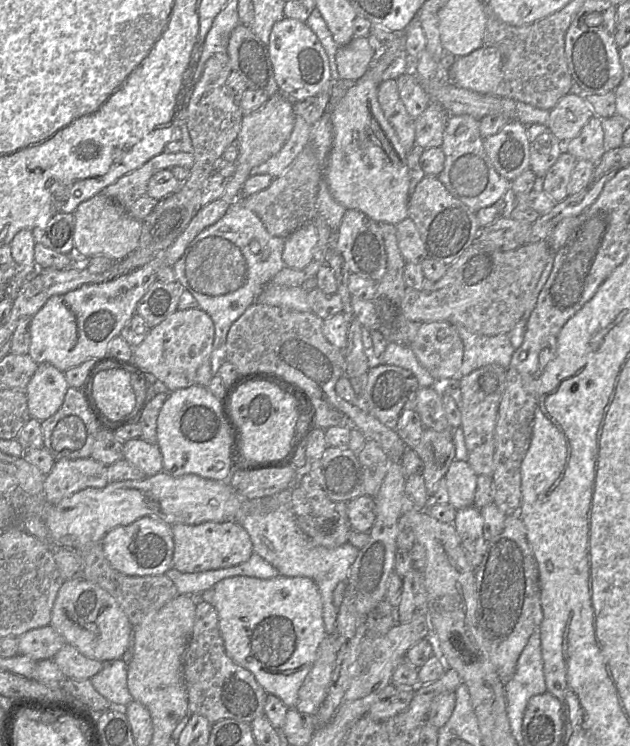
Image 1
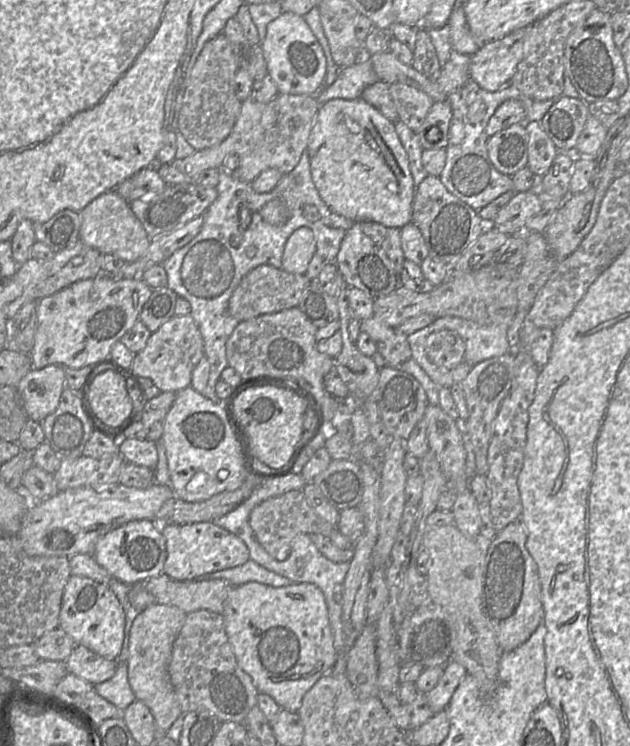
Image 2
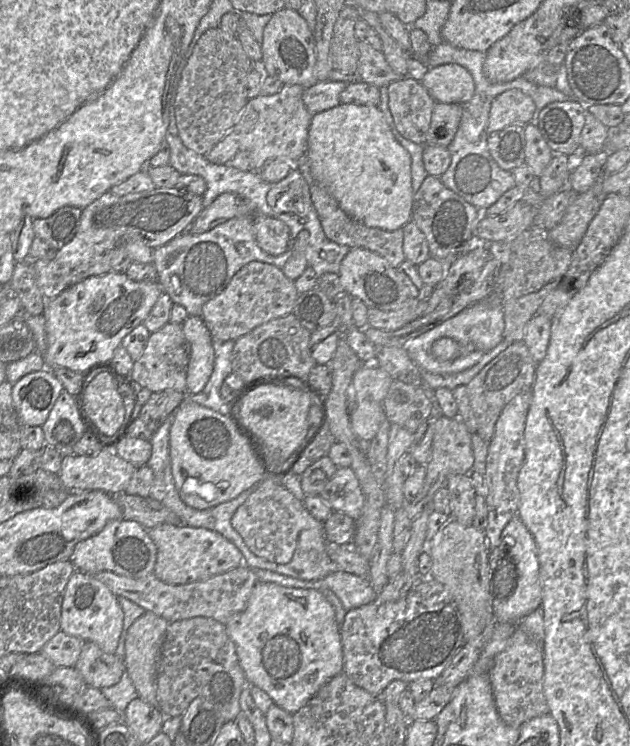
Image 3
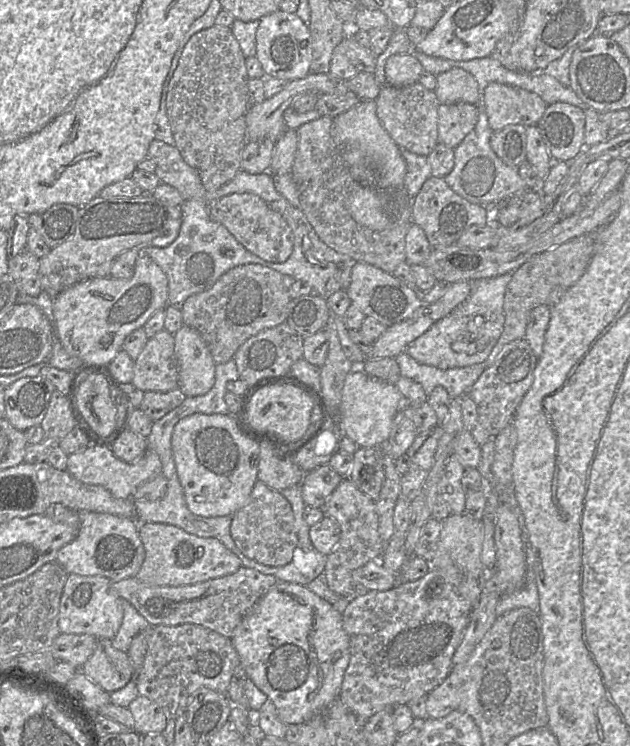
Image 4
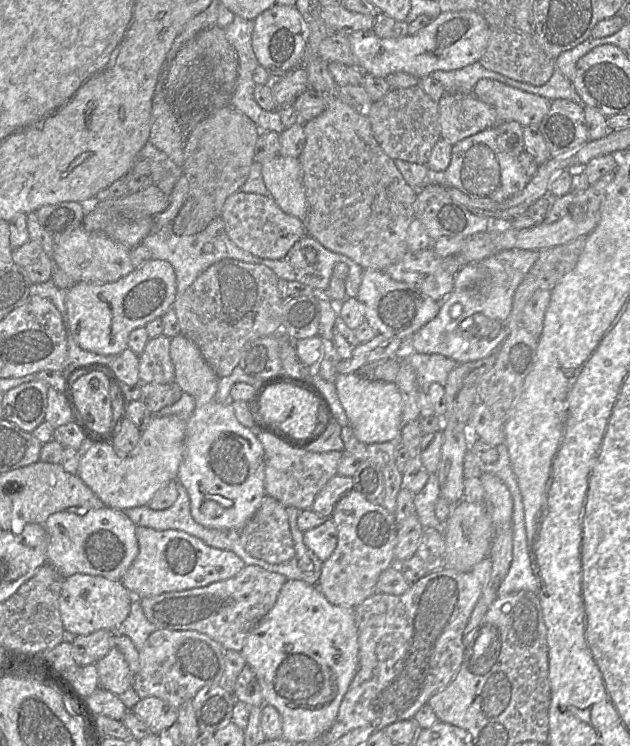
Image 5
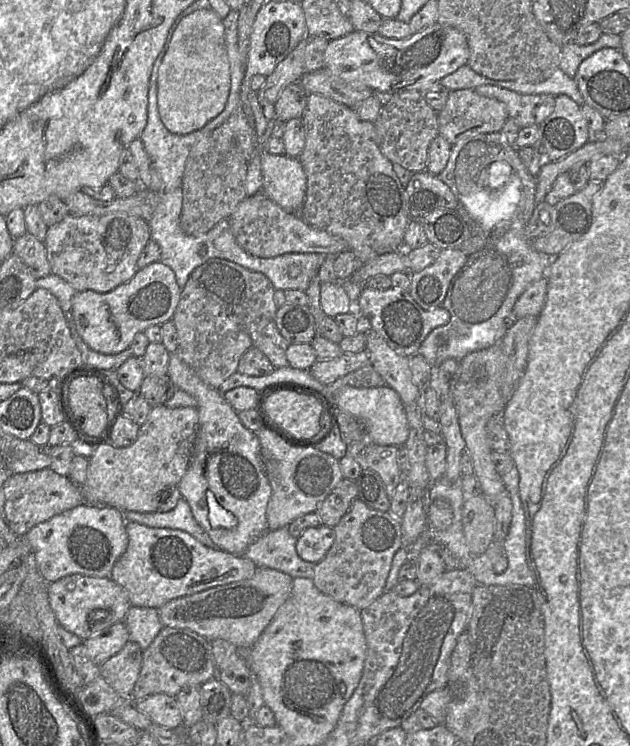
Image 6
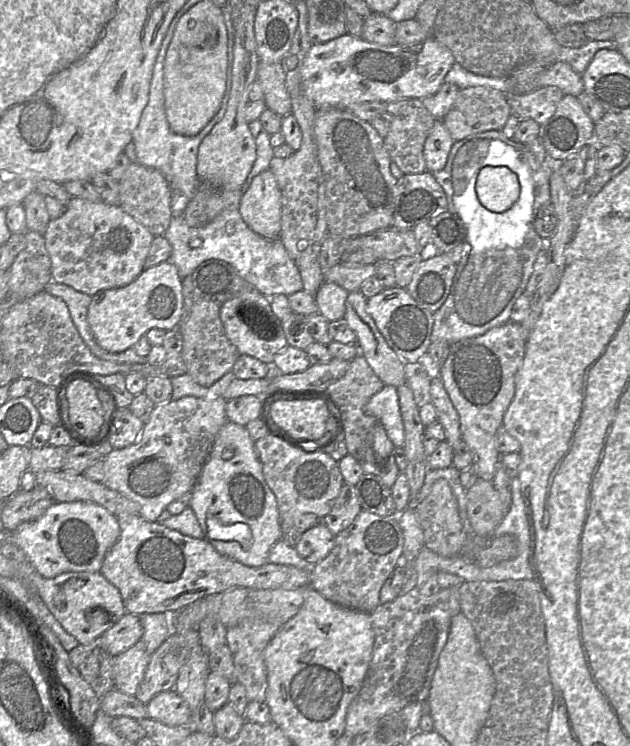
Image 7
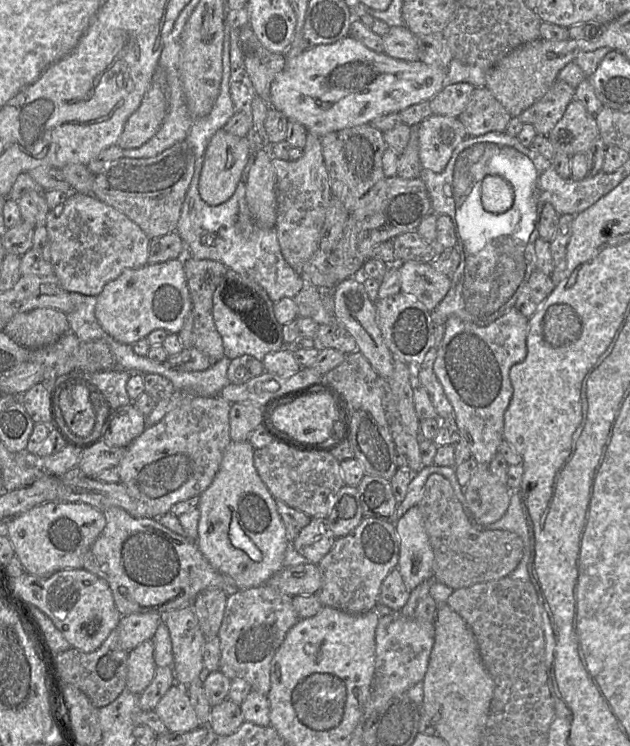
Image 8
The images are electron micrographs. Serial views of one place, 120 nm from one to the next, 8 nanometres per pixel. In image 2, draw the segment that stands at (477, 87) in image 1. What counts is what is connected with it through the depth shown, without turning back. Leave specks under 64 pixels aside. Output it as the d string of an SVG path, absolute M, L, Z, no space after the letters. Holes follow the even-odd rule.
M520 28L499 40L484 43L470 57L470 79L489 92L509 85L524 56L526 29Z

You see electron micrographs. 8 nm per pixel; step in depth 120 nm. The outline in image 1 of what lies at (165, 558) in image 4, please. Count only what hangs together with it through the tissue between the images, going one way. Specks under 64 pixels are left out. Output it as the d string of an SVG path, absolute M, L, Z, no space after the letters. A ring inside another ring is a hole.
M236 521L203 522L197 525L171 525L174 549L171 567L182 573L195 573L232 567L251 557L253 543L245 528Z

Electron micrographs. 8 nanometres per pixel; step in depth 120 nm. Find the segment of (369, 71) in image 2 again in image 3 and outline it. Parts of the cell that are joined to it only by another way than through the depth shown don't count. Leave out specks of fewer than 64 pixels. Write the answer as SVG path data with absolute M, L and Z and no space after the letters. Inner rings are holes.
M322 81L317 82L303 91L303 102L312 114L329 110L340 104L340 94L347 87L346 82Z

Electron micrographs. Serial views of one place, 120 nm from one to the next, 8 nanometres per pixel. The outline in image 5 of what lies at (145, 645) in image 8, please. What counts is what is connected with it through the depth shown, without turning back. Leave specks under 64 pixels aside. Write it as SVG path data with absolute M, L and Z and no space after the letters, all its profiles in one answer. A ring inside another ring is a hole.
M114 633L113 646L95 663L100 687L119 696L133 686L138 665L139 650L131 639Z

